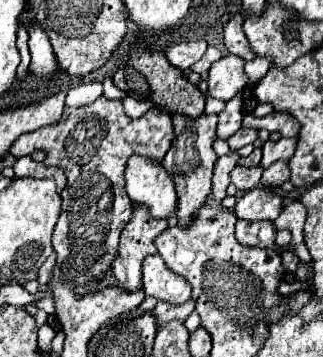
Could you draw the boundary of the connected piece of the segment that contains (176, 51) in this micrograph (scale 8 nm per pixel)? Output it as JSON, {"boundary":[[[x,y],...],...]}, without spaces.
{"boundary":[[[190,41],[182,42],[179,44],[173,44],[165,56],[167,60],[177,66],[179,70],[185,70],[189,66],[193,66],[195,62],[193,60],[199,60],[203,54],[206,52],[208,44],[205,41]]]}

